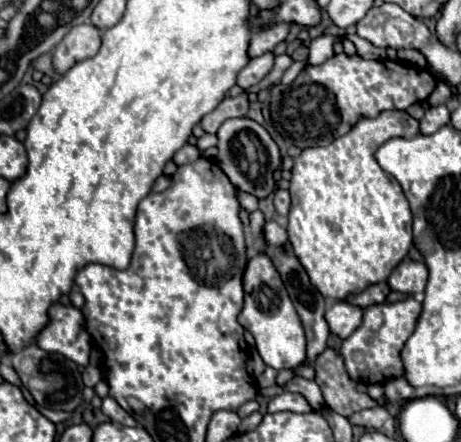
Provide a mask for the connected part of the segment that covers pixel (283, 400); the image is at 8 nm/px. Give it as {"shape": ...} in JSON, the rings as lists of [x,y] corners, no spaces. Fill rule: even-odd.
{"shape":[[[281,393],[275,395],[269,401],[269,413],[279,413],[279,411],[293,411],[293,413],[309,413],[311,407],[303,395],[297,393]]]}

